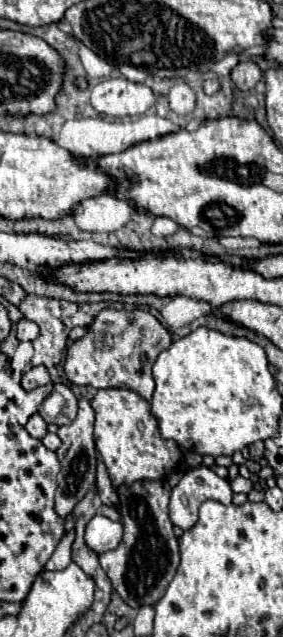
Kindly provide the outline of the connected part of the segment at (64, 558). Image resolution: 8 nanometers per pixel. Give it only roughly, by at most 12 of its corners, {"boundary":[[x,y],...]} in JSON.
{"boundary":[[73,530],[61,538],[45,570],[65,570],[71,562]]}

